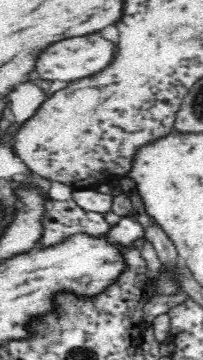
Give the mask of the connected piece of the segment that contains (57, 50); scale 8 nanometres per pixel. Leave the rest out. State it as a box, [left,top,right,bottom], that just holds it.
[37,33,115,81]

